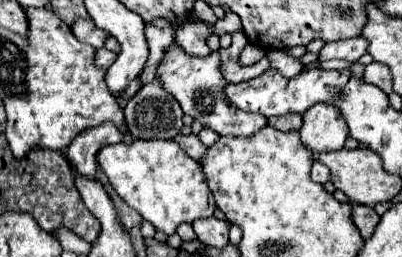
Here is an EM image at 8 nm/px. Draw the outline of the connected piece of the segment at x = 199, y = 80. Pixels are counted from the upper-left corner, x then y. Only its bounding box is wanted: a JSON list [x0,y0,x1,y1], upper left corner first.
[157,45,267,137]

